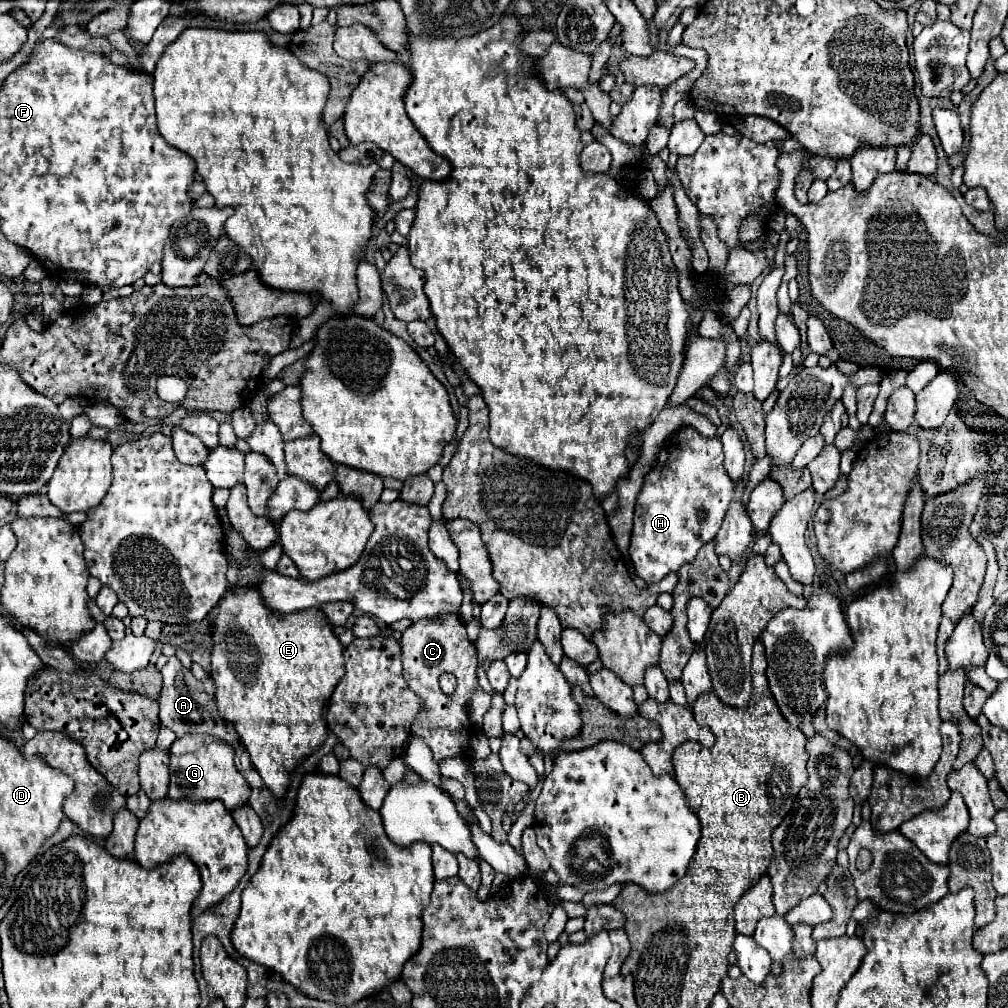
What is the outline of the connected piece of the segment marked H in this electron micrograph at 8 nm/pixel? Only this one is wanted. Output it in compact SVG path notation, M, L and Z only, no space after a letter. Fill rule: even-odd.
M685 425L669 437L657 455L653 469L645 475L637 495L631 531L629 555L637 575L643 577L647 585L655 585L665 575L677 573L681 565L691 563L697 551L717 535L733 499L731 489L733 481L723 469L721 439L717 435L703 437L695 427ZM699 509L707 513L705 521L699 521Z

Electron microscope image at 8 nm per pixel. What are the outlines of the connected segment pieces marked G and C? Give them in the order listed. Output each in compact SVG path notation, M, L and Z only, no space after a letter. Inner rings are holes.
M187 733L173 741L169 753L171 753L169 799L191 799L191 801L221 799L229 811L231 807L239 807L249 801L251 787L237 771L233 761L235 751L229 743L223 743L213 735Z
M443 615L443 619L421 619L407 627L401 635L403 675L411 691L415 691L415 695L419 695L423 701L423 711L419 711L419 715L415 717L411 733L425 739L425 743L433 751L435 763L439 763L443 757L469 755L471 723L467 717L467 705L477 683L475 653L475 645L469 641L465 623L459 615ZM443 673L451 673L457 677L457 689L453 695L445 695L439 687L439 677Z

